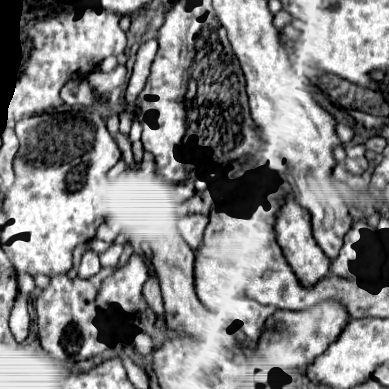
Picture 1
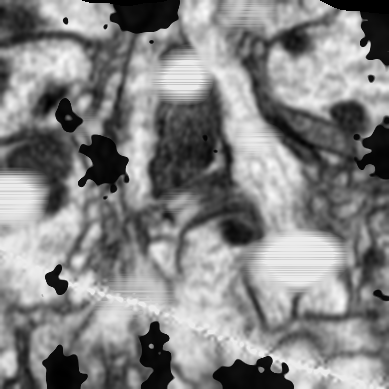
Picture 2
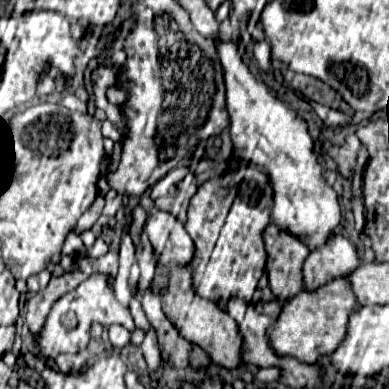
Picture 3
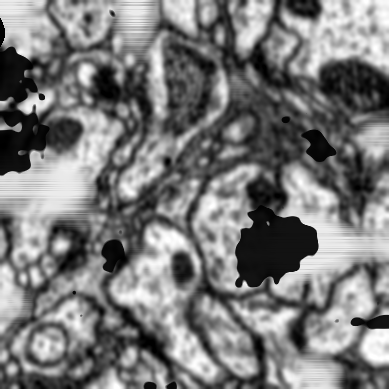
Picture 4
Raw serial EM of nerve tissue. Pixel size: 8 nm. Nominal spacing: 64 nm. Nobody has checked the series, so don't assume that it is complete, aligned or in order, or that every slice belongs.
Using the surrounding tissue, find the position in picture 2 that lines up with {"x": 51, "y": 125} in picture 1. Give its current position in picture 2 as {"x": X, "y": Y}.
{"x": 20, "y": 152}

